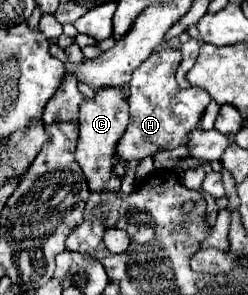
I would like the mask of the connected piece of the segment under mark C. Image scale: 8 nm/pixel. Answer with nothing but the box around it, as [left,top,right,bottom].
[76,87,130,193]

